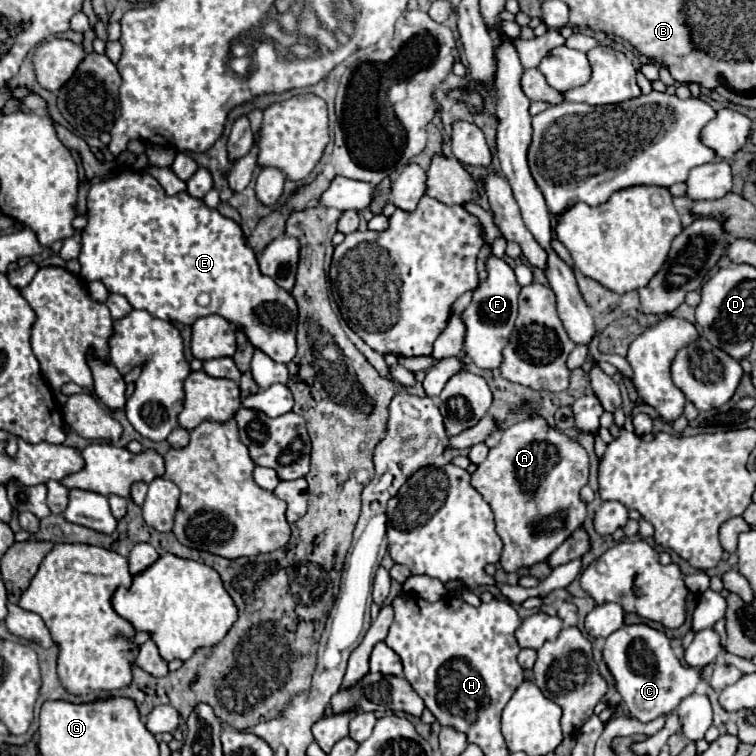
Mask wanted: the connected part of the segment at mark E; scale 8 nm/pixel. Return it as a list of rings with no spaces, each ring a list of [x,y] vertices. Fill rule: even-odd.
[[[126,170],[92,182],[88,192],[88,226],[82,230],[78,262],[84,280],[100,280],[108,292],[122,294],[132,308],[146,310],[154,318],[194,324],[202,316],[218,314],[236,324],[252,346],[266,352],[272,360],[288,364],[296,356],[296,302],[288,290],[282,290],[272,278],[260,274],[256,254],[248,248],[242,228],[186,192],[166,196],[158,180],[148,172]],[[202,292],[210,294],[208,306],[196,302]]]

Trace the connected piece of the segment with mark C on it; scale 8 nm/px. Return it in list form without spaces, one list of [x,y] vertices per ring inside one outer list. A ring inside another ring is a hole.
[[[632,624],[616,630],[606,638],[604,660],[616,680],[616,688],[632,714],[640,722],[650,722],[662,714],[674,712],[682,698],[692,694],[702,680],[702,670],[684,668],[670,648],[670,640],[664,632],[658,632],[646,624]]]

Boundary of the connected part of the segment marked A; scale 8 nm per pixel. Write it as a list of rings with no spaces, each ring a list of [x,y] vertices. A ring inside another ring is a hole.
[[[530,416],[530,418],[518,422],[518,424],[506,428],[506,430],[502,432],[500,444],[498,444],[496,448],[492,448],[490,454],[488,454],[488,458],[476,468],[476,472],[474,472],[472,478],[470,478],[470,484],[482,494],[482,498],[490,504],[490,508],[492,508],[492,512],[494,512],[494,516],[496,516],[496,532],[498,532],[498,536],[500,536],[502,542],[504,542],[500,564],[502,564],[502,568],[504,568],[506,572],[514,572],[514,570],[518,570],[518,568],[530,568],[530,566],[534,566],[534,564],[544,562],[544,560],[584,522],[584,518],[586,518],[586,502],[580,498],[580,490],[588,484],[588,474],[590,474],[590,458],[588,458],[588,452],[580,446],[578,440],[574,440],[574,438],[566,436],[564,432],[560,432],[560,430],[556,430],[556,428],[552,428],[552,426],[548,426],[548,422],[546,422],[542,416]]]

